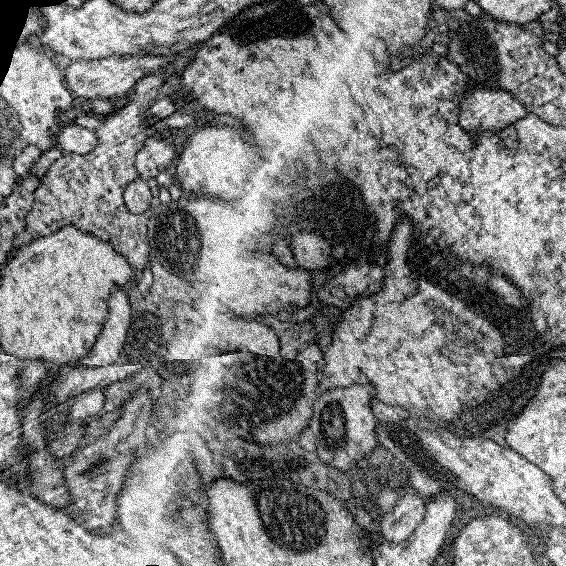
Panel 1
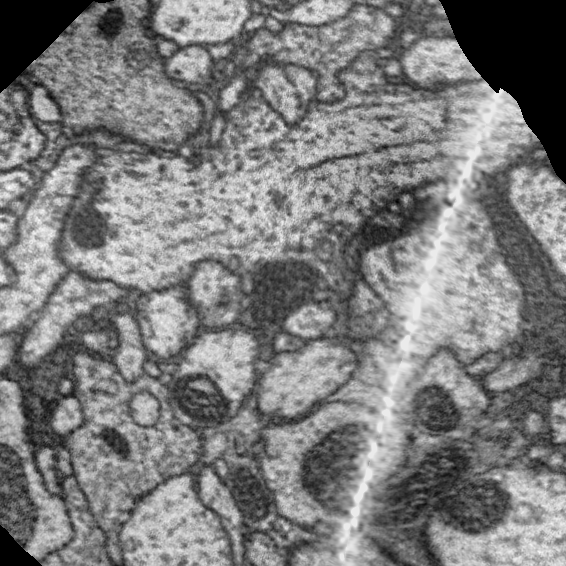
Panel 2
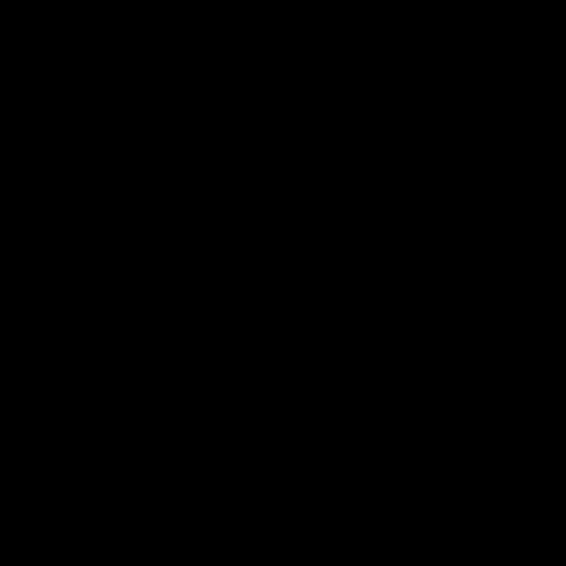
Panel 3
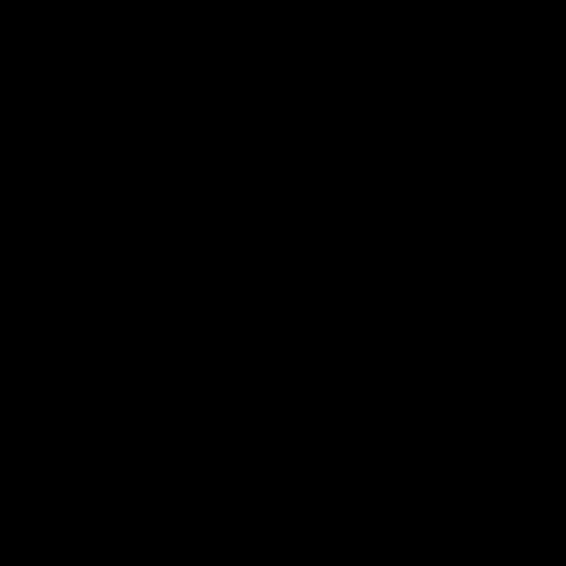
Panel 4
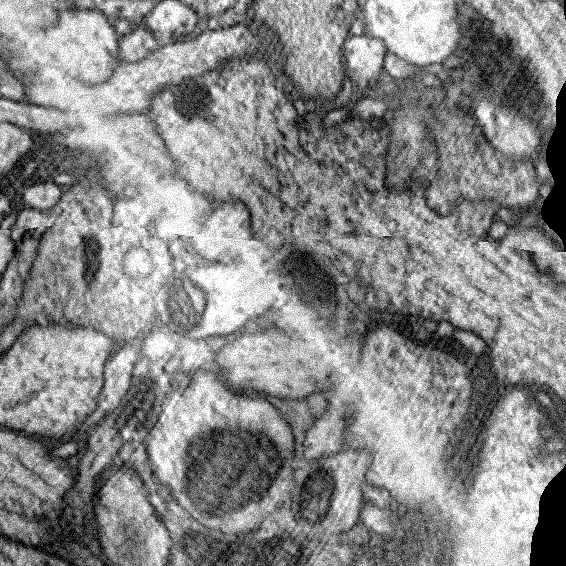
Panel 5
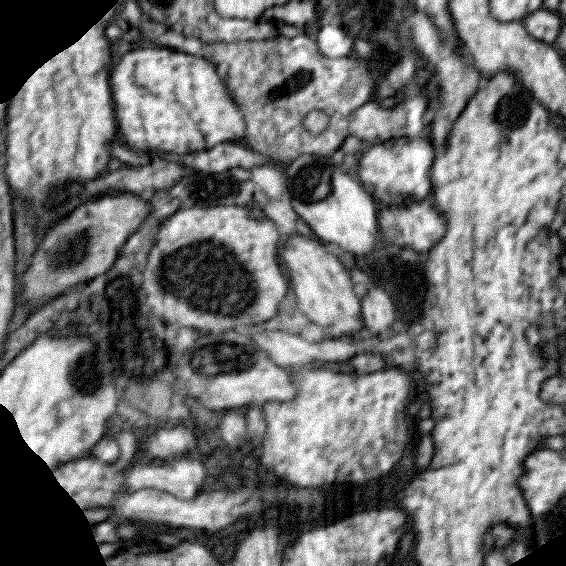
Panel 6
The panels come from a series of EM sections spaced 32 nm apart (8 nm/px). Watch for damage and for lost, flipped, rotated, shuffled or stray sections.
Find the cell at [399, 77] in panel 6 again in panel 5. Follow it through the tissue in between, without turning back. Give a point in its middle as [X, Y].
[117, 179]

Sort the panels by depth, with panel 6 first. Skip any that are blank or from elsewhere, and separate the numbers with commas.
6, 5, 2, 1

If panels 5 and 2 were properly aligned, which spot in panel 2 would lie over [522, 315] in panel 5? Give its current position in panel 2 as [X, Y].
[460, 137]

